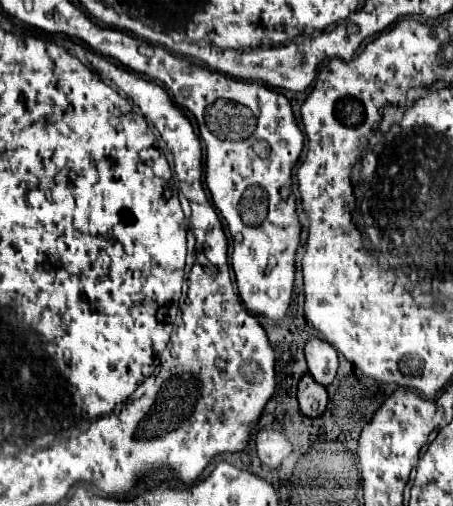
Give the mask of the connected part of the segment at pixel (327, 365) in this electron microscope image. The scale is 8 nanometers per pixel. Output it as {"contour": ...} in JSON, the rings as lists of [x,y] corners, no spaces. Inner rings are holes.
{"contour":[[[313,337],[305,345],[305,357],[307,357],[309,373],[313,375],[313,379],[321,383],[323,387],[331,385],[337,375],[337,367],[339,367],[337,351],[327,341]]]}

